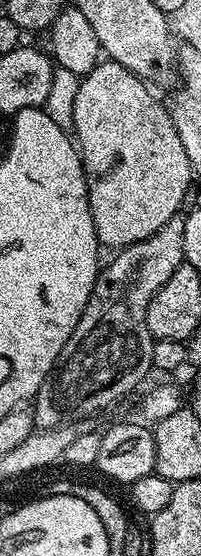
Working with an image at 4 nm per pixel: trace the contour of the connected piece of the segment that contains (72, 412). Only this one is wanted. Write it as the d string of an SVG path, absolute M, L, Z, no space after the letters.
M183 213L174 215L154 236L146 240L138 240L134 244L117 249L112 263L105 265L96 278L94 288L90 292L90 300L82 312L82 320L78 320L78 328L70 332L70 340L66 340L66 348L58 356L56 366L48 373L48 379L40 385L34 395L34 422L37 427L52 430L56 426L64 426L67 422L77 422L83 418L95 419L96 414L111 408L120 402L147 374L153 373L152 344L153 337L146 324L146 312L150 308L150 300L174 276L174 268L184 263L184 219Z

